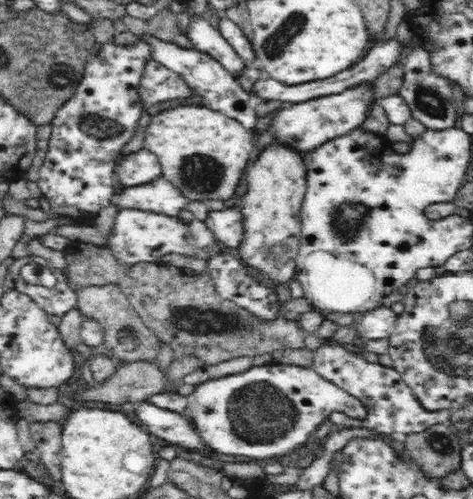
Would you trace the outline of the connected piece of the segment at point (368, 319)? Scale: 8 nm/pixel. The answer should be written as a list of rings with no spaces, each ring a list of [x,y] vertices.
[[[385,306],[366,312],[356,320],[356,333],[364,341],[373,339],[385,344],[395,329],[398,316],[391,308]]]

